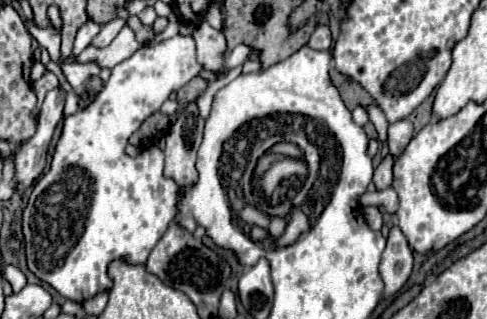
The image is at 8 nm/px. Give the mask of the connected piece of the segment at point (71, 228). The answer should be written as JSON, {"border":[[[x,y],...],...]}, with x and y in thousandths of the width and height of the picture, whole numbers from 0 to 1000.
{"border":[[[359,110],[331,135],[302,135],[257,197],[244,197],[228,216],[224,254],[175,342],[133,367],[105,524],[72,574],[43,674],[60,850],[84,881],[101,887],[129,931],[170,950],[207,912],[224,912],[232,900],[232,875],[220,853],[224,824],[253,806],[269,831],[294,831],[347,699],[359,693],[368,586],[355,561],[335,549],[337,476],[310,458],[281,492],[265,492],[257,480],[257,455],[285,392],[310,354],[326,348],[335,317],[347,310],[351,285],[372,279],[380,260],[405,241],[409,223],[413,204],[400,179],[396,116]]]}

